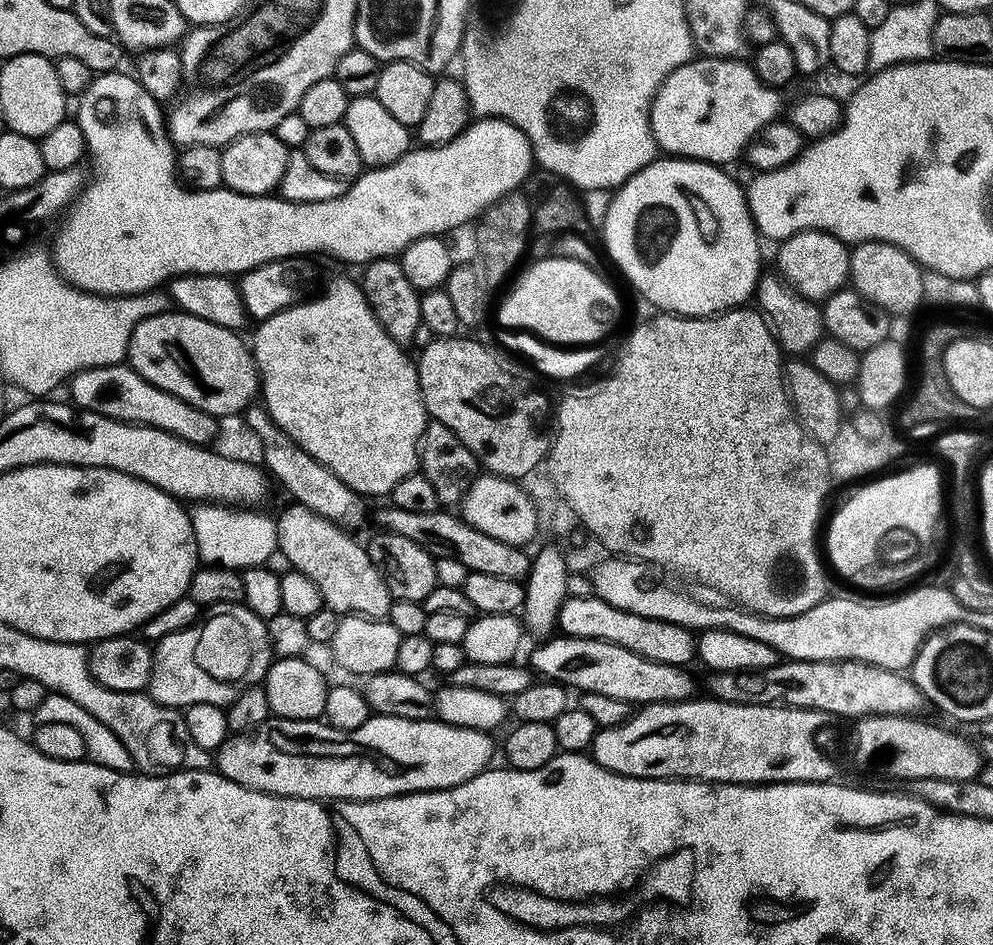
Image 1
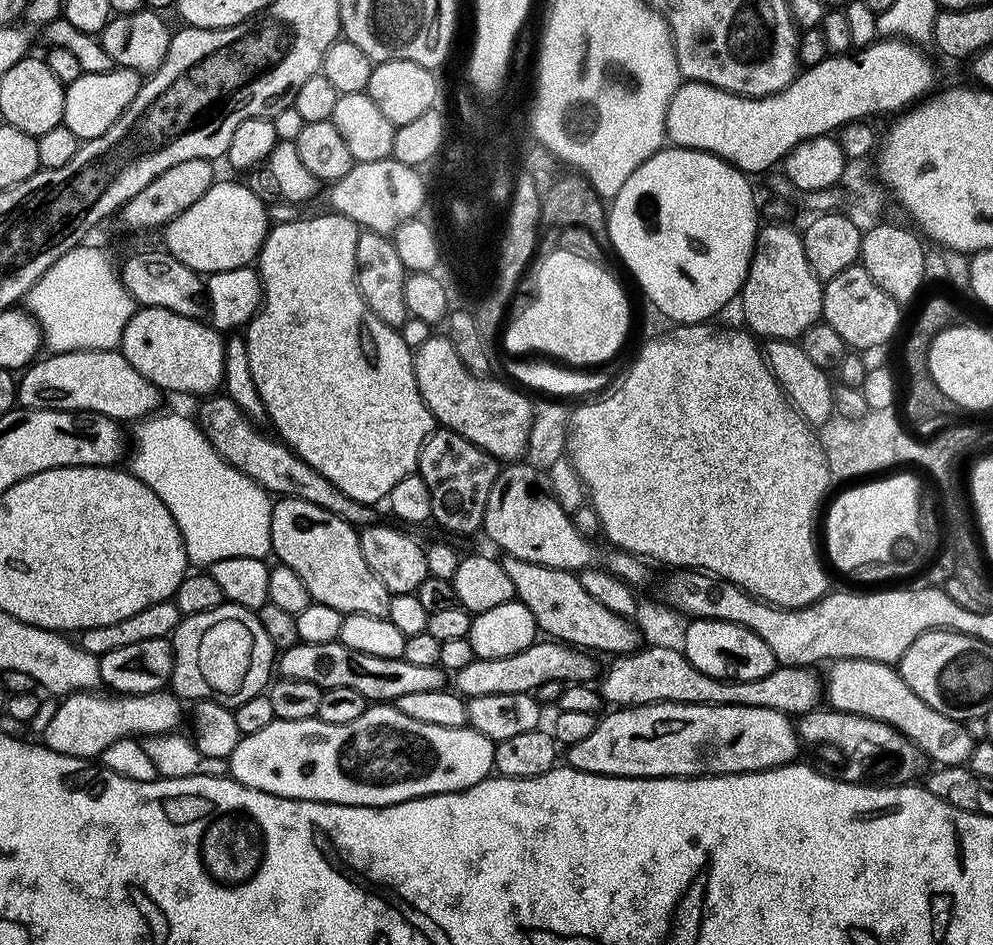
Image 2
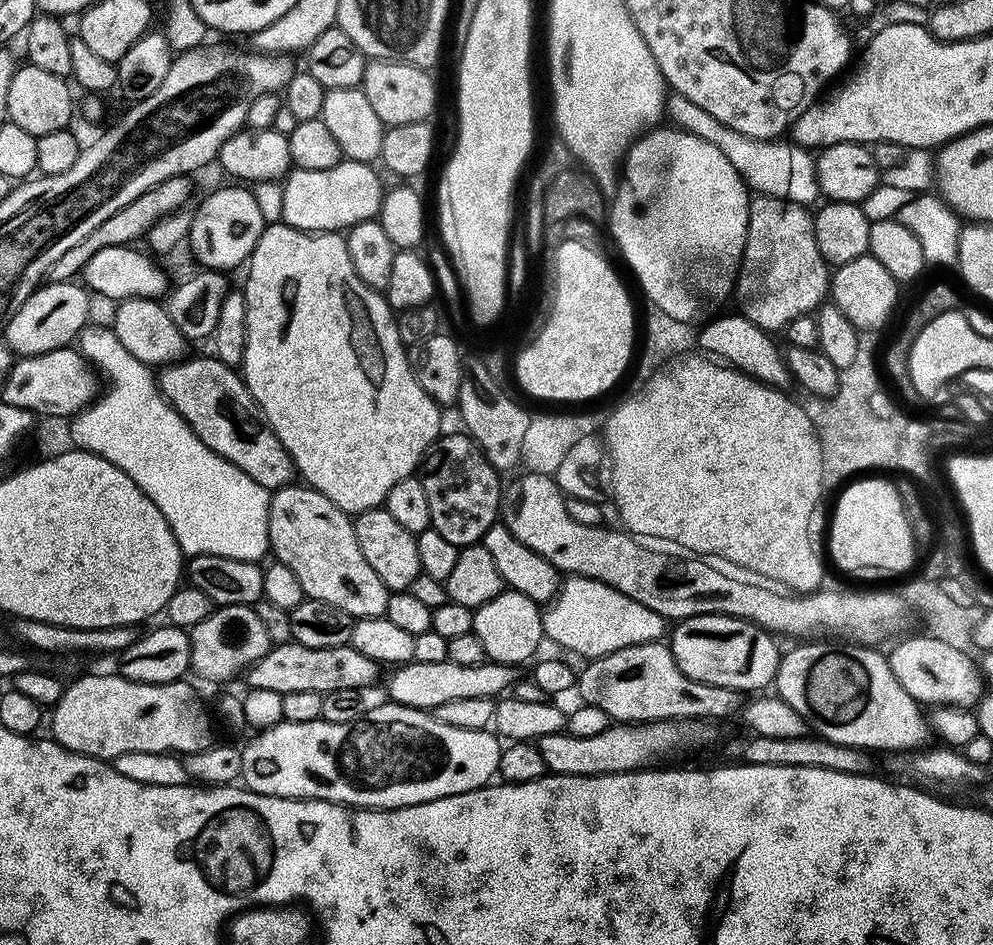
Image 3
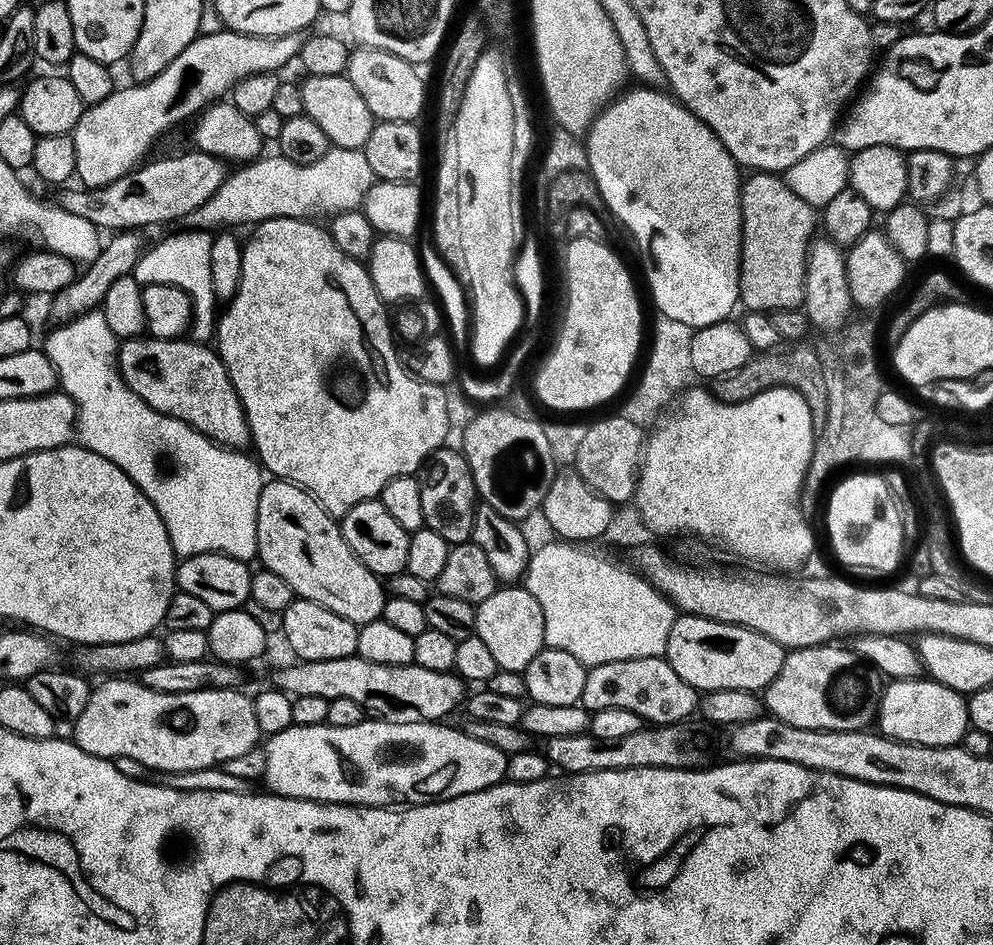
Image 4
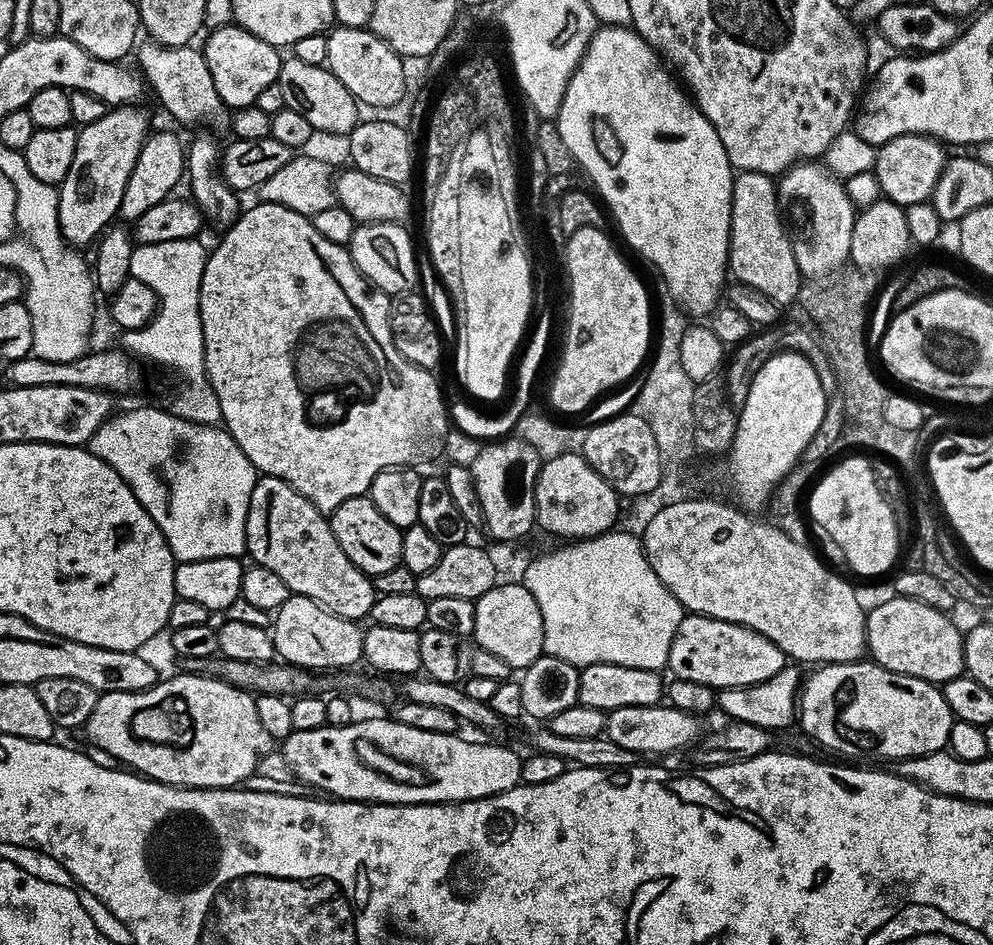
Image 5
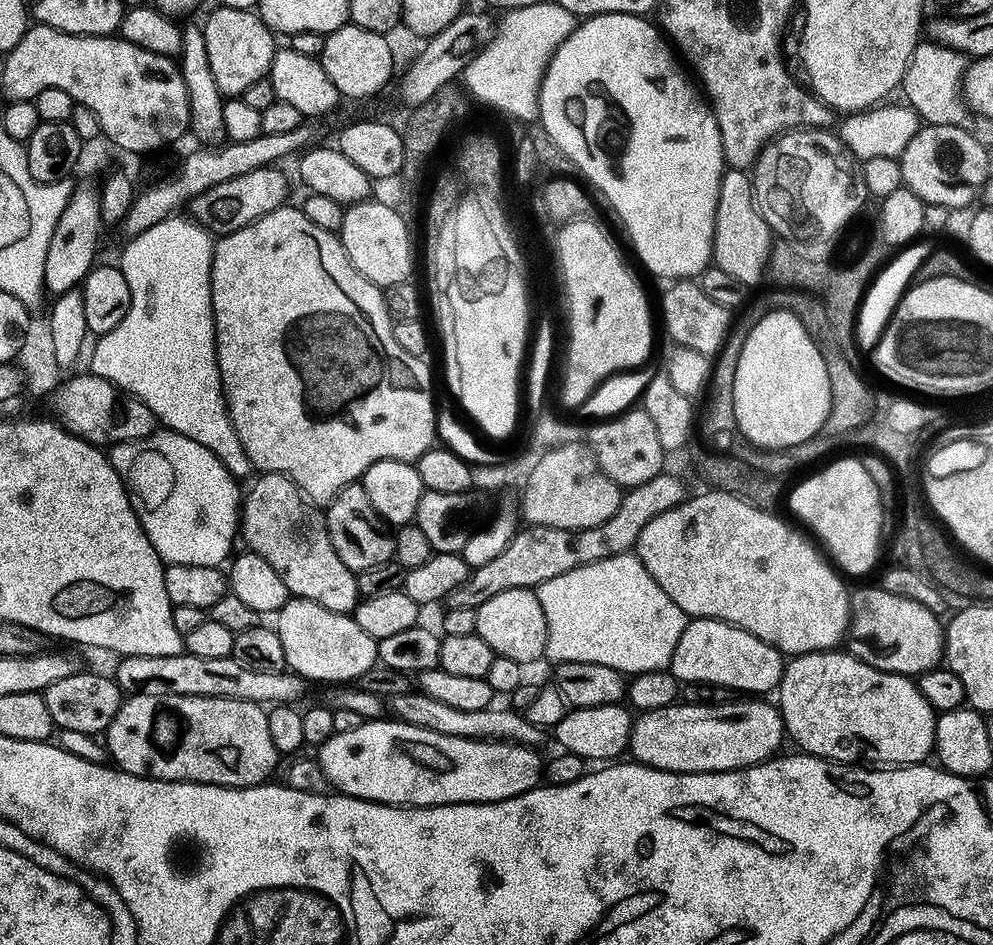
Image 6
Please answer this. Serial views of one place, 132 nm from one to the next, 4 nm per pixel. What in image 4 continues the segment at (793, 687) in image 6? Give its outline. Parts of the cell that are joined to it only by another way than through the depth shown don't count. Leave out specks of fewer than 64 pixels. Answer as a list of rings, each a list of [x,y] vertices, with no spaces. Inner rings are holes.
[[[931,678],[889,679],[885,684],[888,685],[885,686],[884,693],[879,693],[875,705],[874,720],[876,724],[880,723],[880,735],[907,744],[939,748],[950,748],[963,741],[964,734],[970,727],[965,693],[950,690],[950,686],[939,684]]]

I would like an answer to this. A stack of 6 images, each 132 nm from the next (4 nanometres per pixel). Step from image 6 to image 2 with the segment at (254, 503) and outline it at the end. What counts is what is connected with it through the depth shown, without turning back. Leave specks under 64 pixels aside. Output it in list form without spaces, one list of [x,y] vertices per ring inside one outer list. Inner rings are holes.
[[[293,496],[277,499],[272,505],[272,521],[270,522],[272,535],[272,552],[279,563],[290,566],[302,582],[306,582],[306,590],[310,590],[313,601],[326,606],[334,606],[334,610],[342,613],[357,612],[371,616],[387,616],[388,597],[390,593],[386,586],[366,566],[366,558],[362,558],[359,531],[342,518],[330,514],[330,510],[322,510],[322,506],[314,506],[314,502],[302,502]]]

